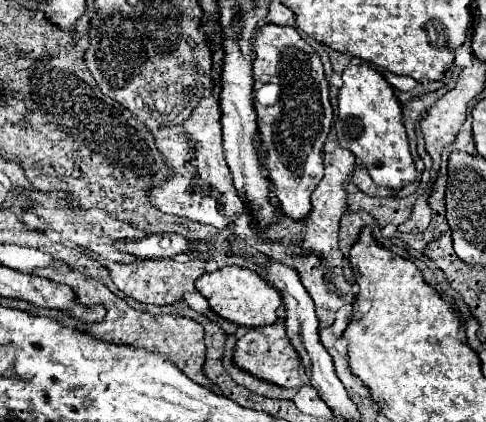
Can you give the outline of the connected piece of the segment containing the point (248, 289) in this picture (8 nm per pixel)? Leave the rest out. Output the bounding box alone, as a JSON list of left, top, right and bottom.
[195,265,281,327]

